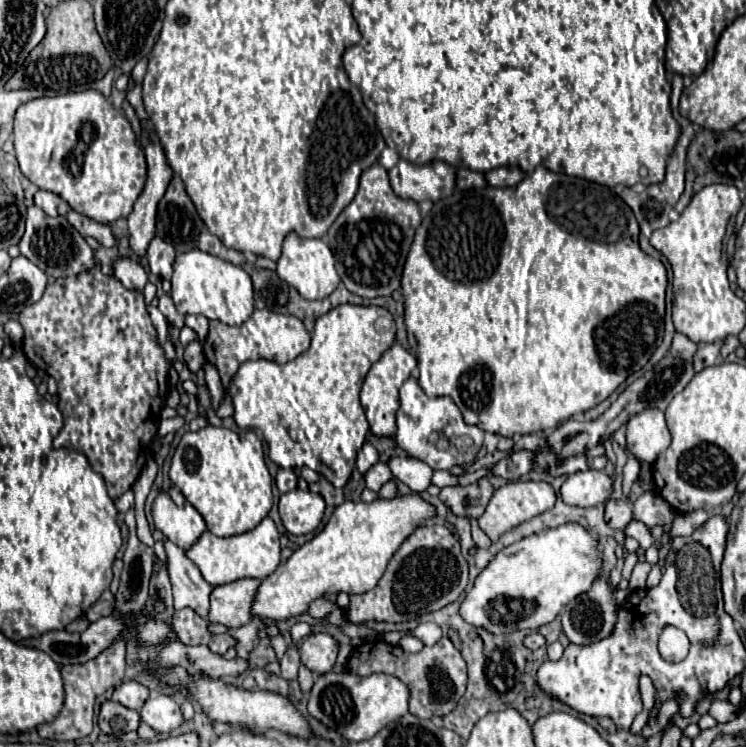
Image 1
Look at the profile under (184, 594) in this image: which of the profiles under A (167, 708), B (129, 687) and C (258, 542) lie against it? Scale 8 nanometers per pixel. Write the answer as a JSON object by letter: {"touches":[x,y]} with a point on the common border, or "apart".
{"A":"apart","B":"apart","C":{"touches":[198,569]}}

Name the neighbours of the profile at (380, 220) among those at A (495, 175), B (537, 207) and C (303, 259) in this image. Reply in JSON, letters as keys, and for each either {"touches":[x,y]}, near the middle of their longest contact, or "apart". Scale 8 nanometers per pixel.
{"A":"apart","B":{"touches":[407,253]},"C":{"touches":[334,259]}}

